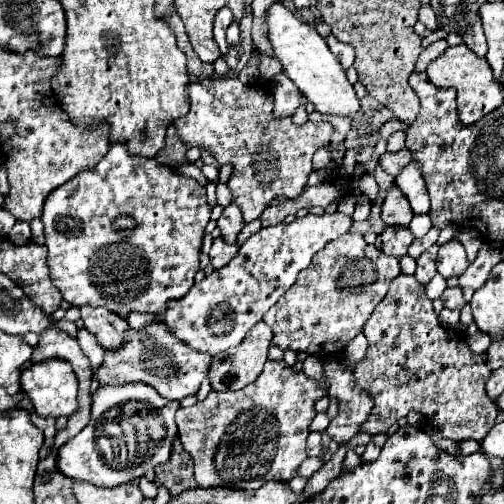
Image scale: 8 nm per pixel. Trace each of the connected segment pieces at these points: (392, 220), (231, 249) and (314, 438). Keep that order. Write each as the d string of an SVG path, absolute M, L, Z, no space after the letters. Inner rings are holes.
M392 184L382 202L382 220L388 226L408 226L412 216L414 212L410 208L408 198L402 194L400 188L396 188L396 184Z
M216 238L210 248L210 264L214 266L214 270L220 270L226 262L230 262L236 256L236 252L238 252L236 244L228 244L222 238Z
M310 434L308 436L308 446L306 446L306 452L308 452L308 456L322 456L324 454L324 450L322 450L322 442L320 442L320 434Z

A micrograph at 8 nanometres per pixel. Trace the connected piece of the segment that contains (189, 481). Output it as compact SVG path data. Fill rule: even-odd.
M178 438L174 442L174 450L172 450L170 460L162 466L156 466L154 472L156 472L156 484L164 484L172 496L178 496L186 488L198 486L194 480L194 474L192 474L190 454L182 448Z

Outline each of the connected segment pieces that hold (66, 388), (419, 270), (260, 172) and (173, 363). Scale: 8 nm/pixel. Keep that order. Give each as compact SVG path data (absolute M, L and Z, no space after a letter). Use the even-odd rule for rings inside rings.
M44 360L28 366L22 372L20 384L22 384L22 390L28 394L28 398L32 400L38 416L52 416L52 418L72 416L72 412L78 408L78 400L76 400L78 380L72 366L66 364L64 360Z
M438 244L430 246L426 252L422 252L422 256L416 260L416 280L420 284L426 284L434 274L436 274L436 252L438 252Z
M214 76L204 78L198 82L188 84L188 100L190 100L190 112L172 124L176 126L176 132L180 140L192 148L204 148L208 150L218 164L232 164L232 176L228 180L228 188L232 192L232 204L238 204L242 210L244 222L256 220L264 208L274 198L298 198L306 186L306 180L312 172L312 156L318 148L324 148L330 144L330 136L334 134L334 128L330 122L306 122L302 126L294 124L290 116L276 118L274 116L274 96L272 90L260 82L244 84L236 76Z
M152 322L140 330L126 330L122 346L114 350L106 350L104 362L98 370L94 370L94 378L98 384L126 384L126 382L144 382L158 390L160 396L170 400L182 400L184 396L196 394L200 382L208 374L210 358L206 352L194 352L188 344L182 344L176 336L172 336L170 328L164 322Z

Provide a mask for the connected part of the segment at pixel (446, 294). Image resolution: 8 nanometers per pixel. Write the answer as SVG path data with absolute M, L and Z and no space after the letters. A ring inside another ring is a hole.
M456 286L456 288L446 288L440 296L440 300L444 302L446 308L450 310L460 310L464 306L464 298L462 298L462 290Z

